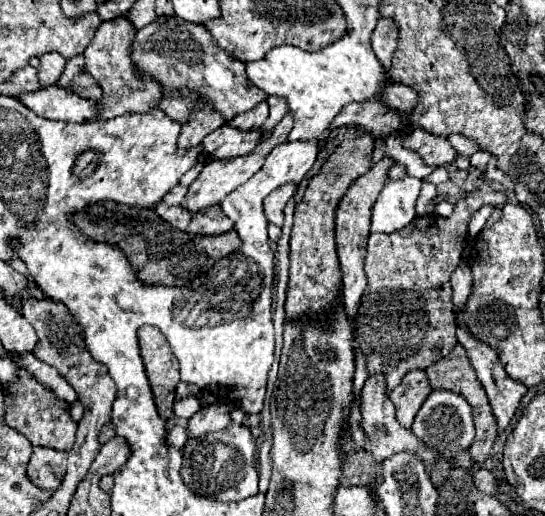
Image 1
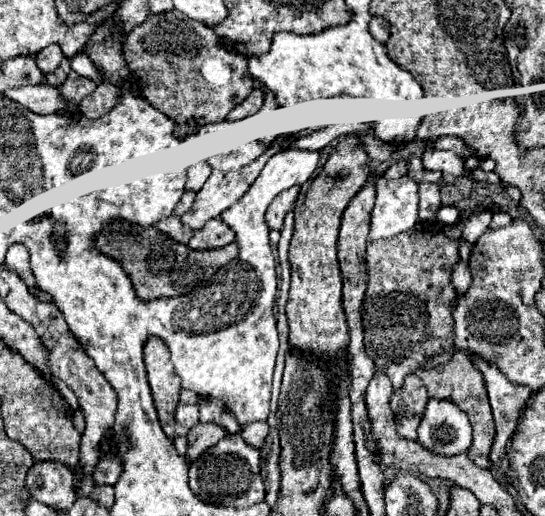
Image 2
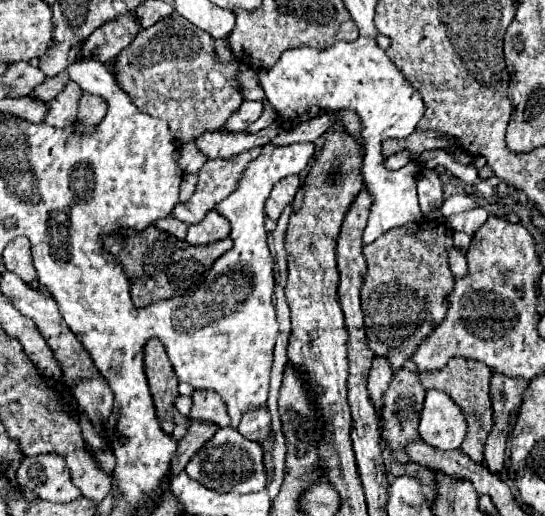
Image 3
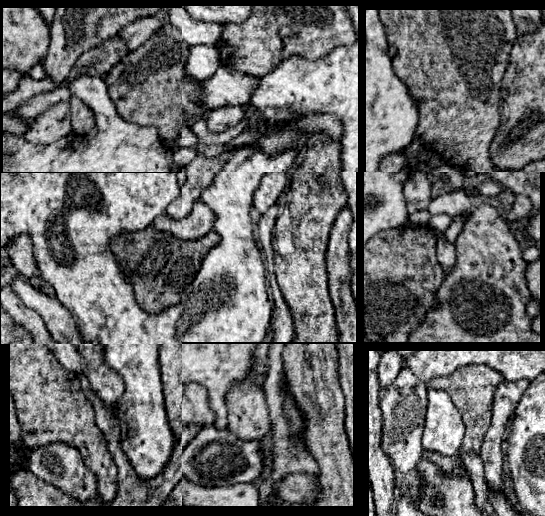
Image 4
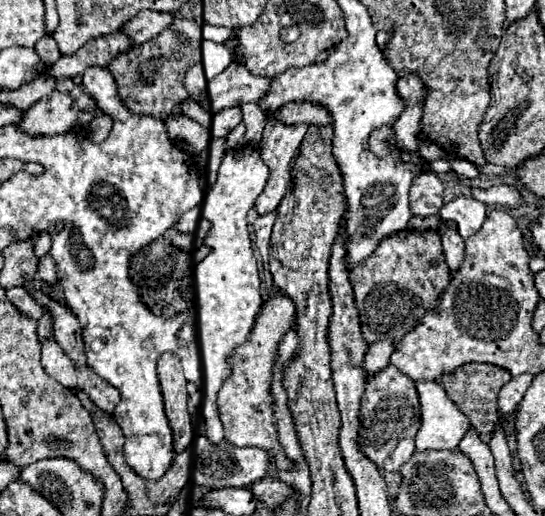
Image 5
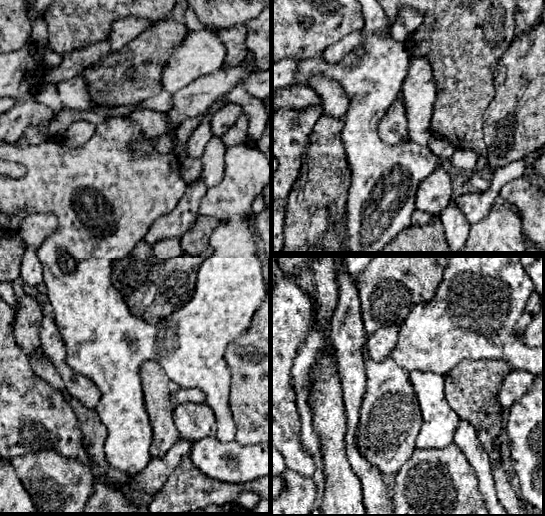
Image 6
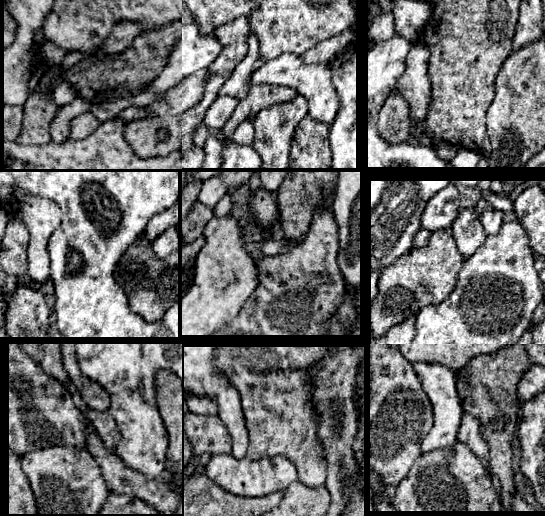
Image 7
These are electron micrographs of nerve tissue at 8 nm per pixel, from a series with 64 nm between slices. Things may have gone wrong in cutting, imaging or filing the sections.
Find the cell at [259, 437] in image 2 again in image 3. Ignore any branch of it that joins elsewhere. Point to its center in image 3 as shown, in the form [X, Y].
[256, 425]

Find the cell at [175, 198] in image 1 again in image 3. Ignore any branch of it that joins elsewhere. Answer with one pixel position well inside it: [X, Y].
[189, 183]

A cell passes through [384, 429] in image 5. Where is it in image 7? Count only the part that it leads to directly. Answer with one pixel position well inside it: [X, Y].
[396, 416]

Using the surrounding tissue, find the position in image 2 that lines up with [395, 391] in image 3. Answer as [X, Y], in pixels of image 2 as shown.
[397, 398]

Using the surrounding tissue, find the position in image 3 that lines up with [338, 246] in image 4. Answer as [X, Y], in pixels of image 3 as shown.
[350, 245]

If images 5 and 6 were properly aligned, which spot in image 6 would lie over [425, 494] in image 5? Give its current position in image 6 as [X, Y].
[425, 493]

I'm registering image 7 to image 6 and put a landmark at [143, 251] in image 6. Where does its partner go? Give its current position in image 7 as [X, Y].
[143, 237]

